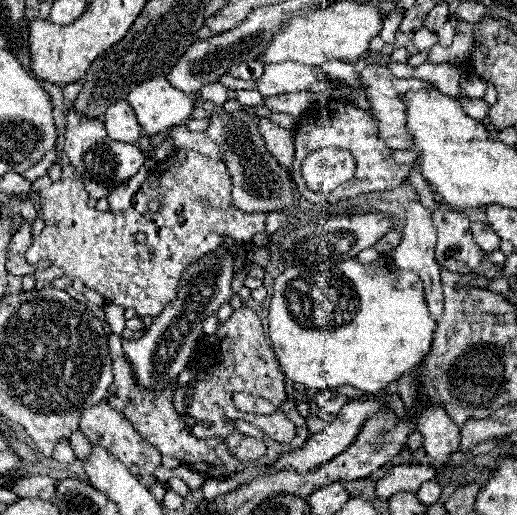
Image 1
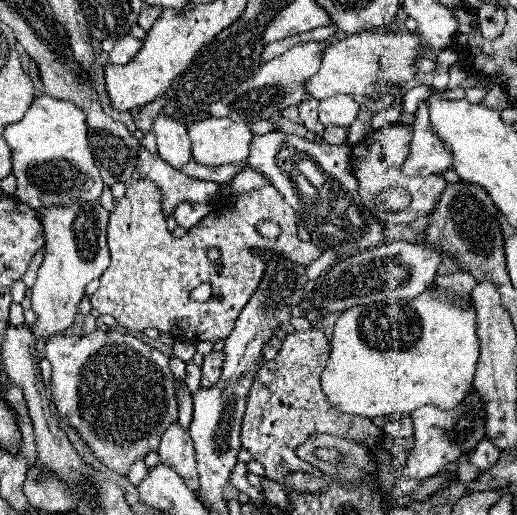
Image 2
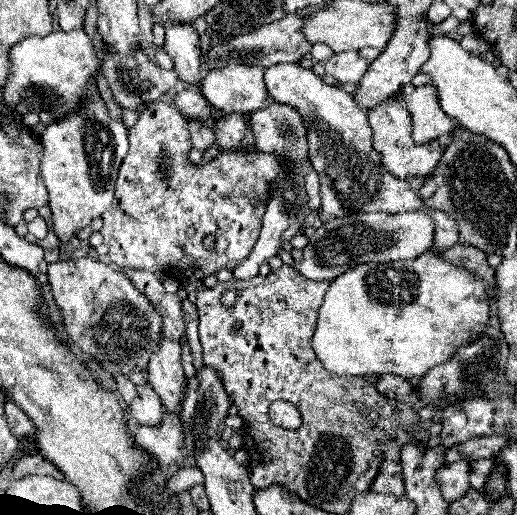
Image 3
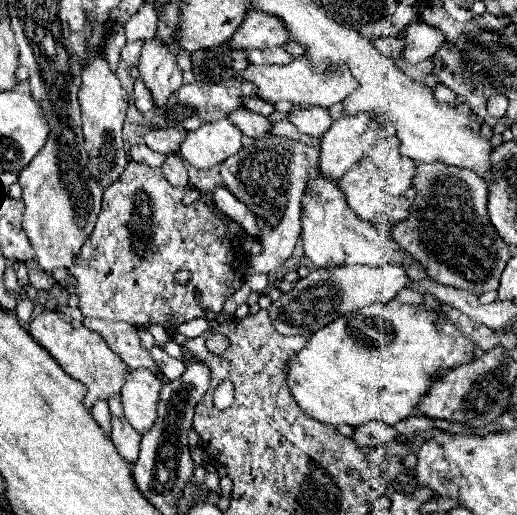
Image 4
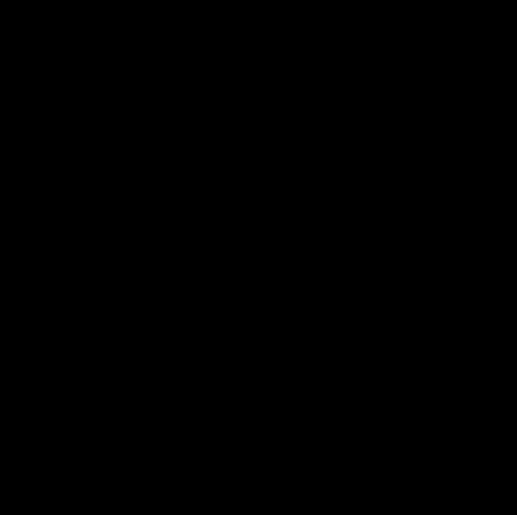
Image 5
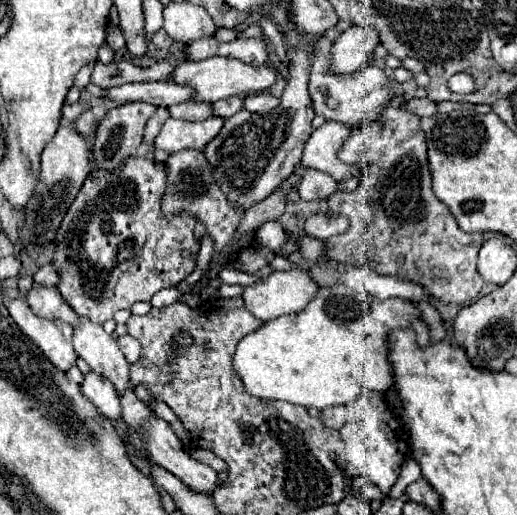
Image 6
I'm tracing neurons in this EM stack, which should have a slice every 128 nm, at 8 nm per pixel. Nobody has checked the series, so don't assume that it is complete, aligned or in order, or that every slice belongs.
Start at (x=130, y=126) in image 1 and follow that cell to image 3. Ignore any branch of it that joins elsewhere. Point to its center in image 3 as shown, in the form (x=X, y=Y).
(x=183, y=44)

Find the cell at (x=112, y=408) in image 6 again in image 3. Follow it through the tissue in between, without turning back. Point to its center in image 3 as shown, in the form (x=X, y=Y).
(x=148, y=410)

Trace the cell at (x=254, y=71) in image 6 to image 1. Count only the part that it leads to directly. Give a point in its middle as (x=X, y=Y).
(x=343, y=33)

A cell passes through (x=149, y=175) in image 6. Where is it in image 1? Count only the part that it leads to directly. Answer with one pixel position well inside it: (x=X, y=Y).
(x=197, y=219)

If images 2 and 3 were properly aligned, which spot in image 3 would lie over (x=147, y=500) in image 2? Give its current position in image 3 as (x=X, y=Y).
(x=135, y=433)

